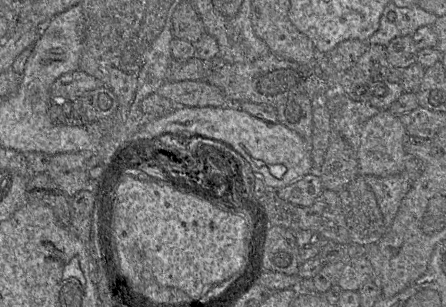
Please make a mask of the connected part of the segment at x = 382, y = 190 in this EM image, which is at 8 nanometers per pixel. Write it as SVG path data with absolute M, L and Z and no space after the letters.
M409 157L404 170L398 174L385 177L364 176L365 182L376 197L387 229L392 225L402 199L420 175L422 167L423 162L421 160Z

